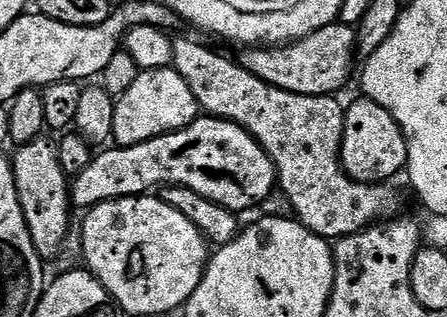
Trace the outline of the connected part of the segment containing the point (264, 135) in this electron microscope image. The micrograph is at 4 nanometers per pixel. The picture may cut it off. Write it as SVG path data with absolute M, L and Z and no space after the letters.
M178 40L172 43L173 54L171 63L177 74L181 74L181 78L185 78L185 82L189 86L189 90L193 90L193 94L197 98L200 109L206 115L217 116L220 120L228 120L237 126L244 128L250 136L255 139L257 143L265 150L265 154L269 154L269 158L275 167L275 179L277 181L278 191L284 192L287 195L287 200L291 203L294 219L306 226L310 232L315 232L323 237L328 242L340 240L343 236L348 236L354 232L362 232L364 228L370 228L376 222L386 221L388 218L394 217L395 212L399 208L399 196L386 183L381 184L362 184L357 182L353 177L347 175L343 170L342 164L339 162L339 154L337 151L337 134L342 133L343 130L343 114L345 111L344 105L338 104L338 99L335 96L306 96L305 94L293 94L289 90L281 90L277 86L269 86L269 82L261 82L261 78L257 78L253 74L249 74L249 70L245 70L242 63L230 60L227 56L222 56L219 52L214 52L211 48L206 48L203 44L198 44L195 40Z

